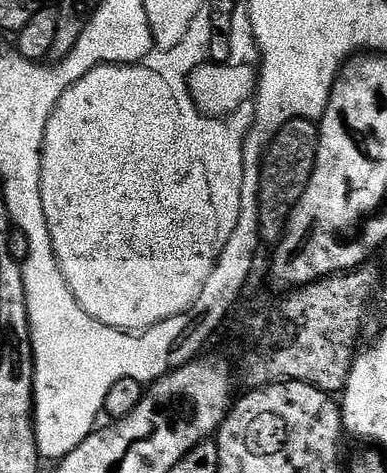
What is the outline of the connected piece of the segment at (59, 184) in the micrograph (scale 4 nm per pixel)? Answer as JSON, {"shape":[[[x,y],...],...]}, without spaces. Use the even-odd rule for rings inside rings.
{"shape":[[[141,64],[135,70],[95,70],[95,74],[86,74],[77,80],[77,84],[69,87],[65,96],[57,100],[45,128],[41,189],[47,202],[47,218],[51,218],[51,234],[55,234],[55,246],[59,246],[59,258],[63,258],[63,270],[67,270],[71,286],[75,286],[79,302],[83,302],[91,314],[103,318],[103,322],[115,322],[115,326],[147,326],[147,322],[167,318],[167,314],[175,314],[175,310],[189,308],[199,299],[219,254],[232,239],[227,230],[215,222],[215,210],[211,210],[211,202],[207,202],[207,182],[203,182],[199,154],[195,154],[195,146],[187,146],[187,142],[195,142],[195,134],[199,134],[196,115],[191,114],[189,120],[183,122],[163,122],[164,85],[160,78],[155,78],[155,70],[147,64]]]}

